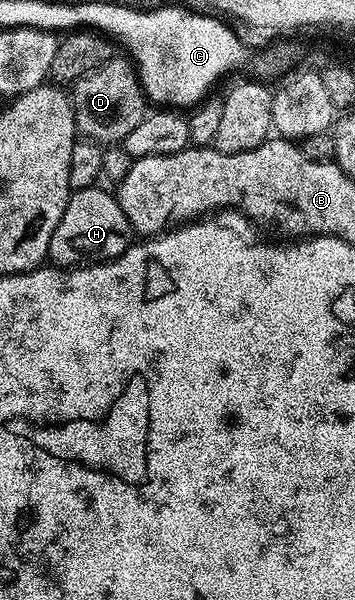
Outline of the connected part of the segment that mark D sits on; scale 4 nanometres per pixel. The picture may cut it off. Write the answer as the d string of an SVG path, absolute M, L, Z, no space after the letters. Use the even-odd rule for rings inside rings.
M117 54L109 62L102 64L89 75L76 80L73 85L73 103L75 105L75 126L80 137L95 141L100 146L118 145L149 115L149 101L139 84L134 63L126 55Z

